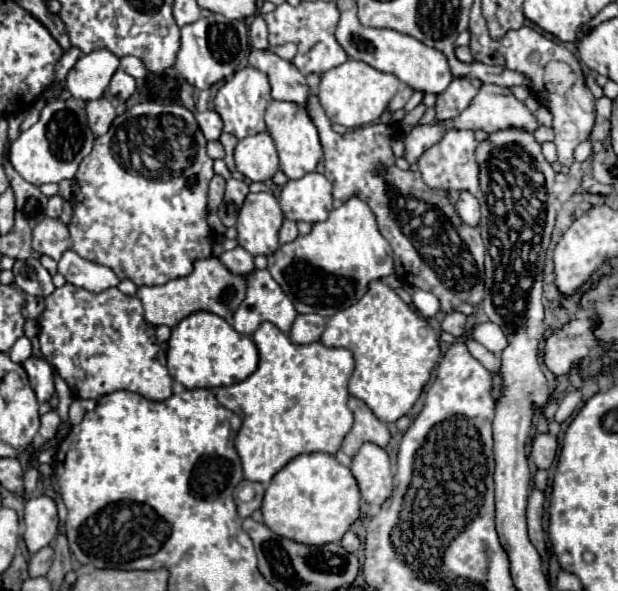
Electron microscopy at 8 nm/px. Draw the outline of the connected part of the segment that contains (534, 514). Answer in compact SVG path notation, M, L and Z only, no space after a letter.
M534 488L528 498L528 508L526 508L526 518L528 518L528 536L534 548L544 554L546 552L546 538L542 530L542 514L544 514L544 494L542 490Z

